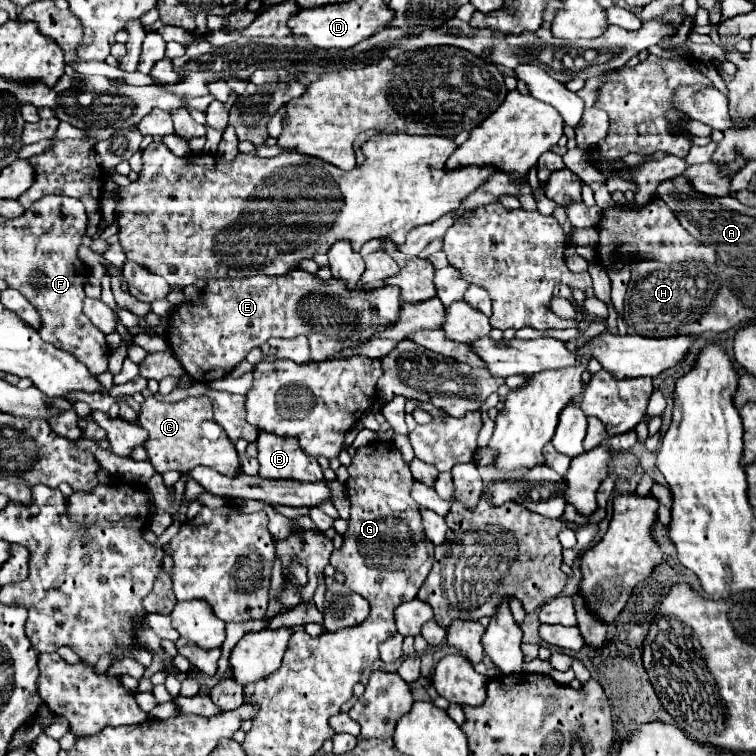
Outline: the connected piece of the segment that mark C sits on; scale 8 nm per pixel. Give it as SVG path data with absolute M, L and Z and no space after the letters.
M149 396L139 414L139 426L149 432L149 440L145 450L149 452L149 462L153 468L163 474L167 470L177 472L189 472L195 466L209 466L221 472L223 476L235 478L239 476L239 456L231 440L227 440L227 434L219 424L213 420L213 408L209 398L187 398L181 402L165 404Z

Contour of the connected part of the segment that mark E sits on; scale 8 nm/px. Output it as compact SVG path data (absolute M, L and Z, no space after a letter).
M303 270L283 276L245 276L209 280L199 304L181 304L169 316L165 340L195 382L227 376L249 350L269 338L307 336L311 360L325 360L351 344L369 340L399 316L399 288L383 286L373 292L347 292L339 280L321 280Z

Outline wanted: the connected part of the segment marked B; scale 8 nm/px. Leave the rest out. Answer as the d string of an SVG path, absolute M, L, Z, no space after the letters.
M259 432L259 476L267 480L297 480L319 482L323 472L315 458L307 456L295 438L279 438L275 434Z

